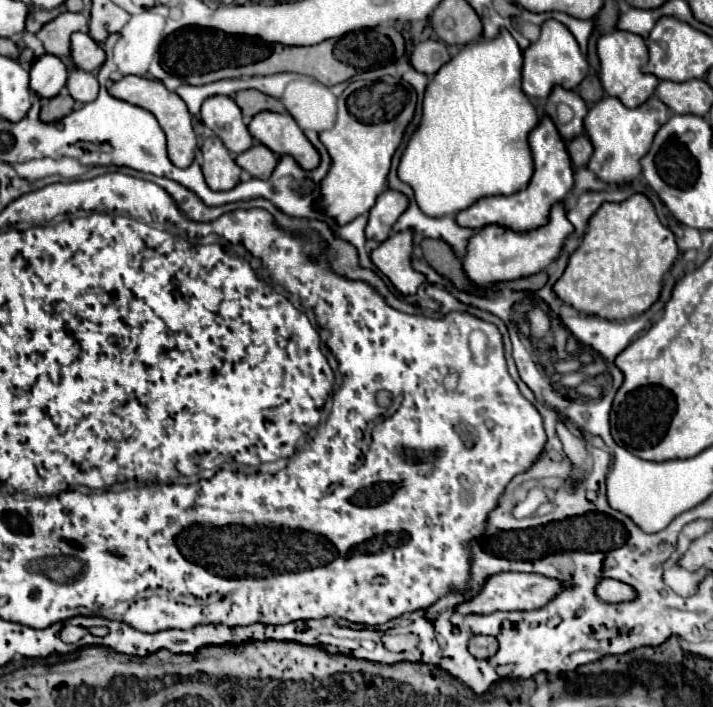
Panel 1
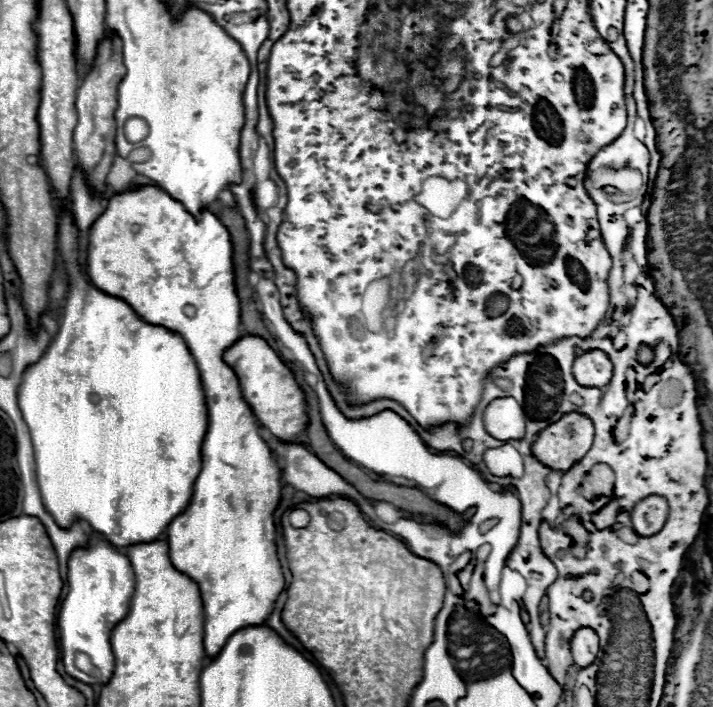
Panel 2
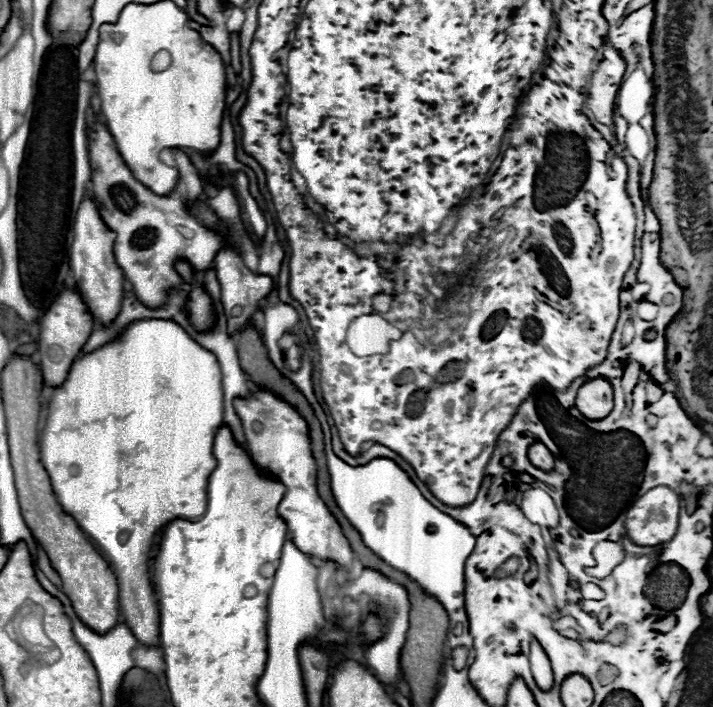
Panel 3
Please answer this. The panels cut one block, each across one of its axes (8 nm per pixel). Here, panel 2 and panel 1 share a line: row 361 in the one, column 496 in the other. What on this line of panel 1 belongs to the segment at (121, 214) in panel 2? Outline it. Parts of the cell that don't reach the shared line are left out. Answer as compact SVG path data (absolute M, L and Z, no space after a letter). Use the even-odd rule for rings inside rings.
M548 116L540 120L540 124L530 132L530 148L534 154L534 176L526 190L520 190L518 194L510 196L484 196L476 200L470 208L462 210L456 216L456 222L464 228L484 228L488 224L500 224L506 228L512 228L516 232L526 232L532 228L540 228L548 222L548 212L554 204L562 202L566 194L572 190L574 184L574 170L570 156L566 152L564 142L560 140L560 134L556 132L556 126Z

